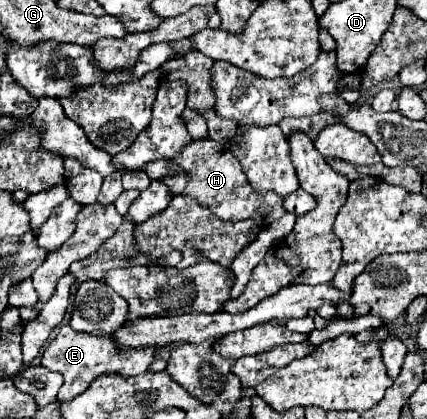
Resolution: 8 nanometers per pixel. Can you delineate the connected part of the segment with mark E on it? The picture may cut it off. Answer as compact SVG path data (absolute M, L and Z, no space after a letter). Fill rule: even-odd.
M63 327L59 331L59 337L53 339L41 357L41 365L49 371L57 371L63 375L63 389L59 389L59 401L69 401L81 391L89 387L93 377L105 373L105 371L117 371L121 375L139 375L141 371L147 371L149 365L157 359L159 347L145 347L145 349L119 349L117 341L113 337L93 337L87 333L77 333L71 327Z

